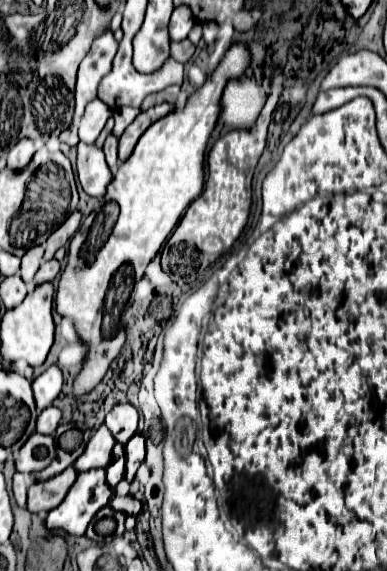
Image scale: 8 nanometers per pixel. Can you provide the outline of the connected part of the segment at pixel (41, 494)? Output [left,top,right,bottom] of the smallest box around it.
[27,466,77,514]

